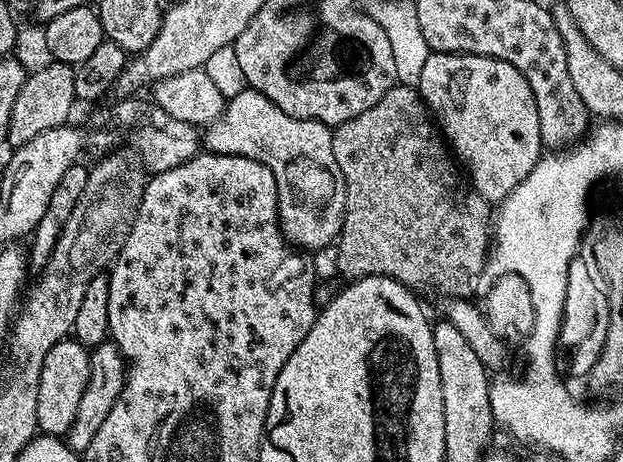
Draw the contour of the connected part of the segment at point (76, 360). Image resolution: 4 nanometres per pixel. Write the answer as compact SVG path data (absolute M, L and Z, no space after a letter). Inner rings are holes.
M63 340L55 343L47 350L45 360L38 369L40 383L34 386L36 391L36 425L43 433L53 436L67 435L78 416L82 404L82 396L88 390L88 383L92 380L92 358L89 351L80 342Z

